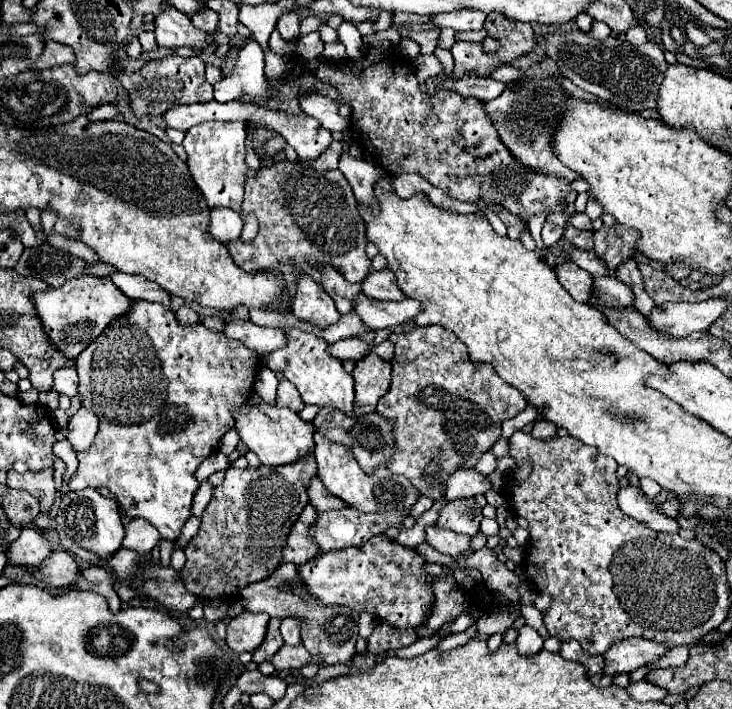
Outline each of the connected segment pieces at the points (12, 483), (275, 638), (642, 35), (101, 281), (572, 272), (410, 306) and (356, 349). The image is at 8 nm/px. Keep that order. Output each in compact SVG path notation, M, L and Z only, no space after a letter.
M16 470L8 472L8 486L10 488L22 488L26 492L30 492L32 496L40 498L40 510L42 514L48 514L54 498L56 498L56 486L54 486L54 478L52 478L52 470L44 470L44 472L26 472L26 474L18 474Z
M272 618L270 624L268 624L268 632L266 632L266 638L264 642L254 650L254 662L256 664L262 664L266 660L270 660L284 644L282 636L280 636L280 618Z
M636 26L636 28L630 28L630 30L626 32L626 40L628 40L630 44L644 44L644 42L648 42L648 34L646 34L646 30L642 30L640 26Z
M80 276L72 278L60 288L50 288L46 292L36 292L32 296L38 316L42 320L42 326L50 338L50 342L68 358L76 358L92 340L96 340L102 330L116 320L120 314L128 314L134 300L128 300L128 296L120 294L116 290L116 284L110 282L108 276L96 278L96 276Z
M564 262L556 268L556 274L560 284L570 292L576 302L586 302L586 298L590 298L592 276L586 270L576 266L574 262Z
M366 294L356 296L356 312L362 322L374 330L394 328L396 324L404 324L406 320L414 320L420 312L420 302L412 298L404 298L400 302L376 302L366 298Z
M352 336L352 338L344 338L338 340L334 344L330 344L330 354L338 360L360 360L364 356L368 356L372 352L372 344L366 344L362 338Z

